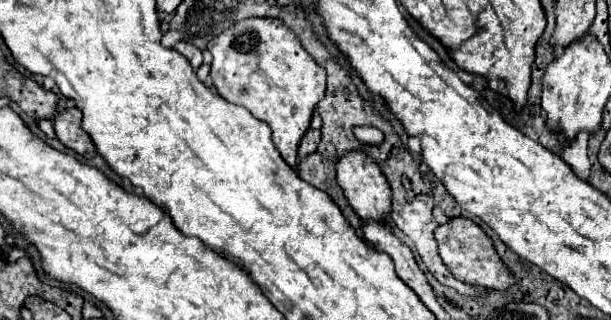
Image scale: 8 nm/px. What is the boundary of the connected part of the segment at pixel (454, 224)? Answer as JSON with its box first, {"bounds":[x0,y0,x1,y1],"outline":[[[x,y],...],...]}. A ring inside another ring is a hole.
{"bounds":[435,218,513,290],"outline":[[[451,218],[447,224],[435,228],[435,240],[445,268],[449,268],[449,272],[457,280],[483,288],[495,288],[495,290],[505,290],[513,284],[513,278],[509,276],[509,270],[503,266],[501,258],[497,256],[491,238],[487,238],[487,234],[475,222],[467,218]]]}

